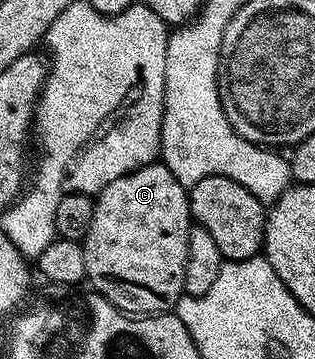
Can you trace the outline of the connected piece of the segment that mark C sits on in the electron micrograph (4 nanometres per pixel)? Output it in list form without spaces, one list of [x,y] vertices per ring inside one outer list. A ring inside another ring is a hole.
[[[151,162],[119,177],[119,181],[111,181],[111,185],[104,187],[95,197],[95,217],[91,217],[91,229],[87,229],[87,237],[83,241],[86,280],[90,284],[93,282],[92,290],[96,294],[128,314],[140,317],[172,312],[185,294],[183,273],[190,226],[187,188],[179,185],[163,163]]]

